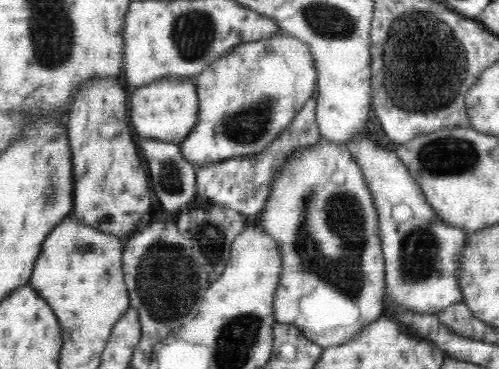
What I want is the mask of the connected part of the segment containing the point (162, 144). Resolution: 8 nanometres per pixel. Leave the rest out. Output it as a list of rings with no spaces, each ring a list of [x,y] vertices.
[[[138,139],[140,151],[143,153],[149,167],[149,177],[154,193],[164,214],[180,214],[189,209],[190,201],[197,196],[197,166],[188,162],[182,156],[180,146],[167,141]]]

